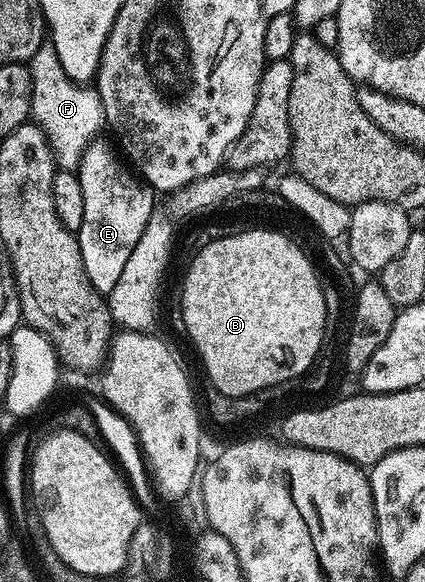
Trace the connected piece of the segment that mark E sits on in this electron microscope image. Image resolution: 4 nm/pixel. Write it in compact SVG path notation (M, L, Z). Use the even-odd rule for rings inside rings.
M93 140L87 146L76 169L83 193L83 219L76 234L87 277L94 288L107 295L153 218L156 195L151 188L143 190L143 184L133 172L122 170L111 147L100 140Z

